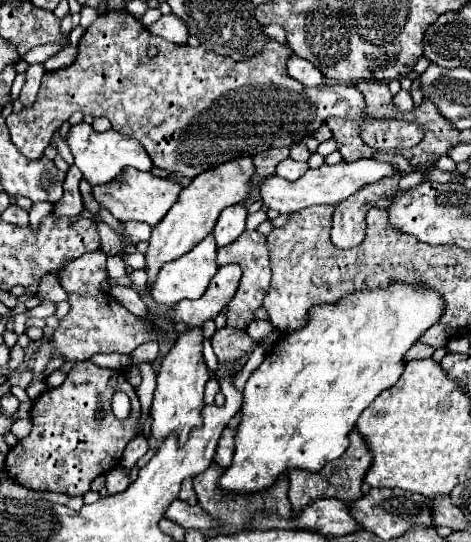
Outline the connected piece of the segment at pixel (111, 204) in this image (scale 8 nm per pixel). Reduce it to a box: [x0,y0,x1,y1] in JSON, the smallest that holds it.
[92,170,182,228]

